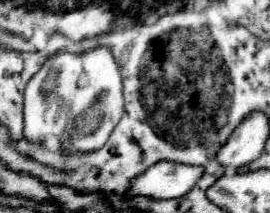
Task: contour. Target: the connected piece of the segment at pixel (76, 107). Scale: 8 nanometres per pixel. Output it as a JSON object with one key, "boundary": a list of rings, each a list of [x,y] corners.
{"boundary":[[[97,47],[81,55],[57,53],[27,83],[23,137],[31,143],[45,143],[49,135],[57,135],[63,153],[91,153],[107,143],[121,115],[121,75],[109,47]]]}

